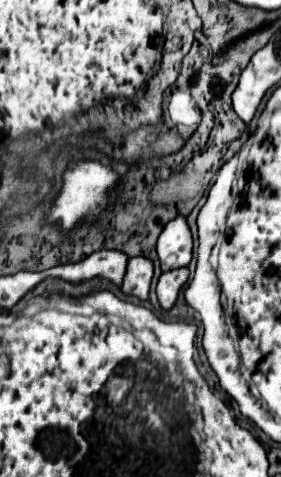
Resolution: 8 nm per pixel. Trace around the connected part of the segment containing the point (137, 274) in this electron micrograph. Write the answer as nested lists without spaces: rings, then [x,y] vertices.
[[[132,257],[128,261],[128,269],[124,275],[124,285],[122,291],[128,295],[136,295],[138,299],[148,299],[150,291],[150,281],[154,275],[154,265],[148,257]]]

